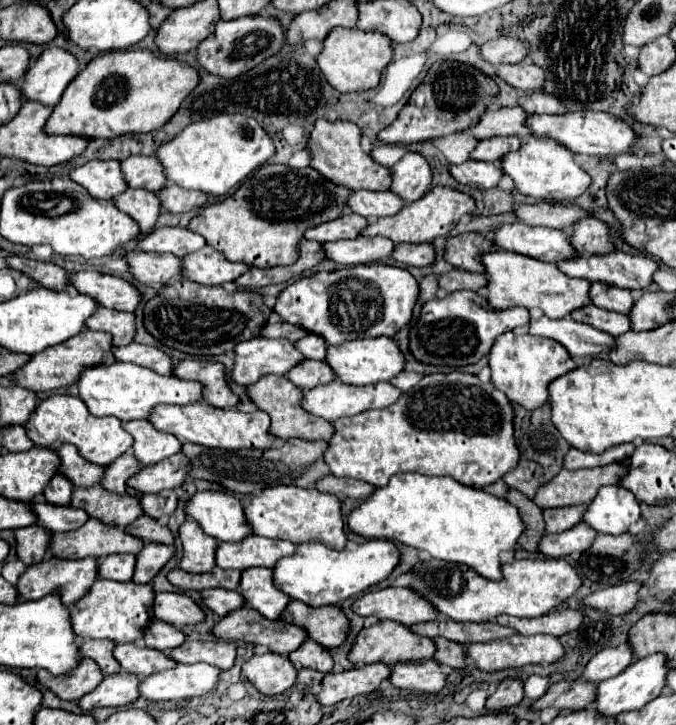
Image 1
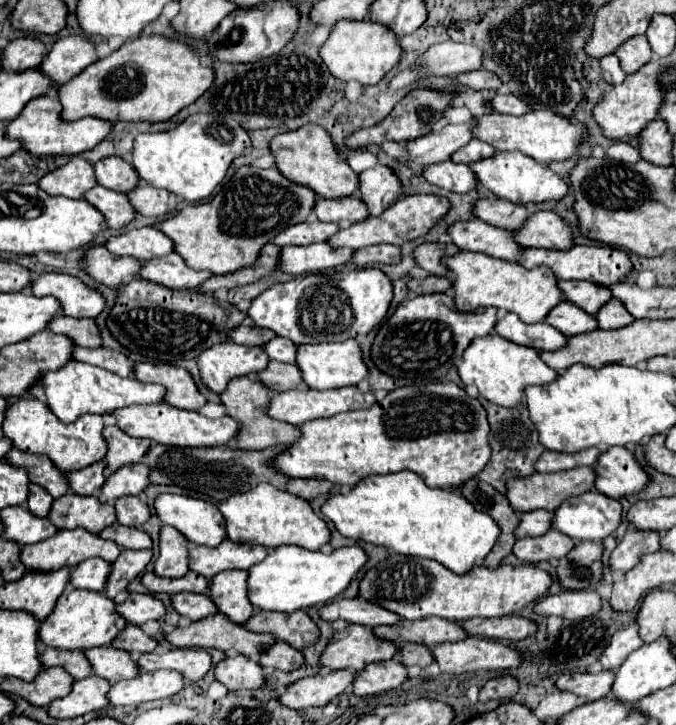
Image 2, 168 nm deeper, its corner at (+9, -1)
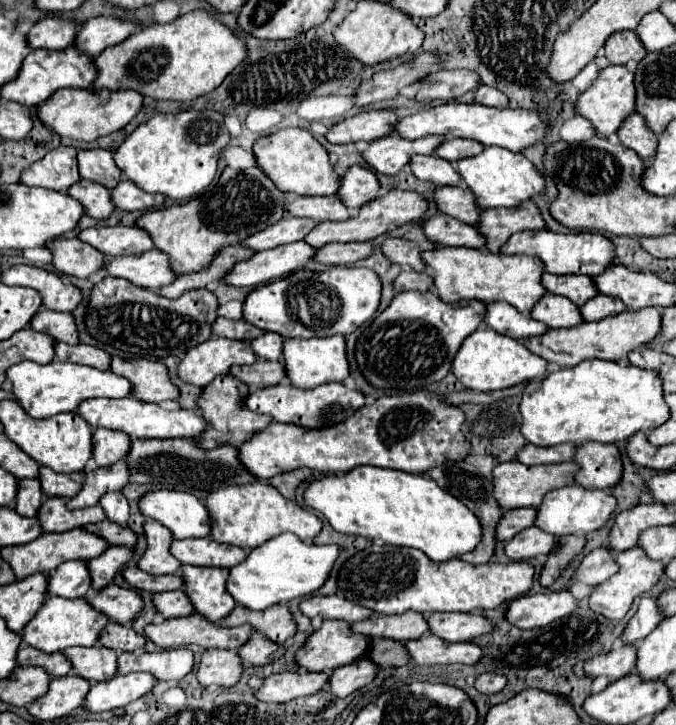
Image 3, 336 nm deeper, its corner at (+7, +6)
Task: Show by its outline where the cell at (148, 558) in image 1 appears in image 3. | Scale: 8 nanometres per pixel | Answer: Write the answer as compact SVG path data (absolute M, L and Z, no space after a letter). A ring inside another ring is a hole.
M108 547L100 557L88 561L90 577L92 577L92 589L102 591L106 585L114 581L114 575L128 565L128 561L134 557L134 549L128 547Z

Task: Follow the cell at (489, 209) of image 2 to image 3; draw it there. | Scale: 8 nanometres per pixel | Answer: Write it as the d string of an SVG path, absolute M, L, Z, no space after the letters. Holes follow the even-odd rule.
M464 185L438 187L436 205L442 213L470 225L478 225L480 215L484 213L484 209L478 209L478 205L474 205L474 193L470 193L470 189L466 189Z

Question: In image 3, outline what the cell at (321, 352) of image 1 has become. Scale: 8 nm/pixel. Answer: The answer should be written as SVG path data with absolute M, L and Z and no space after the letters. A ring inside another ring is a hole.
M264 333L262 337L254 339L250 343L250 347L262 359L280 361L282 359L282 341L284 341L284 337L278 337L278 333Z

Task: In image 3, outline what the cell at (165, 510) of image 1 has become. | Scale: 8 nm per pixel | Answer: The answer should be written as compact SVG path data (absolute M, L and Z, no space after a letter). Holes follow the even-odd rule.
M106 493L100 499L102 509L106 511L106 517L118 525L126 525L130 517L130 505L128 499L122 493Z

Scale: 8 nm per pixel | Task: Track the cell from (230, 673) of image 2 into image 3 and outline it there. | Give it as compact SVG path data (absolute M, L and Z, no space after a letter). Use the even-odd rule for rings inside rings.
M206 649L200 661L198 669L198 681L218 687L234 687L244 673L242 657L238 657L238 651L226 651L226 649Z

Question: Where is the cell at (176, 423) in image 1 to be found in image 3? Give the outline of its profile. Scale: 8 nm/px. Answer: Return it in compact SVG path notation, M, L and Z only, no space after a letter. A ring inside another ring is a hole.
M128 396L120 399L92 398L90 401L82 401L78 407L78 415L82 415L92 427L106 427L106 429L118 429L128 433L130 437L140 439L152 439L152 437L198 437L206 431L204 417L196 415L190 409L178 409L168 411L162 409L156 403L146 403L136 397Z

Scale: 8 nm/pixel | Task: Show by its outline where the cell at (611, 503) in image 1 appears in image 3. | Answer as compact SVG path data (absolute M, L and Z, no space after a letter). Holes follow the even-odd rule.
M566 485L562 489L554 489L546 493L542 505L538 507L536 527L552 535L588 535L600 527L604 527L610 515L616 509L616 499L610 491L586 489L580 485Z

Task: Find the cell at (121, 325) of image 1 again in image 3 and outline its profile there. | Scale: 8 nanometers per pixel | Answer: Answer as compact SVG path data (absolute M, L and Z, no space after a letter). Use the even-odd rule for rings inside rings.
M38 311L32 321L30 327L42 333L52 335L56 341L64 341L68 345L78 345L78 329L74 323L74 315L72 313L58 313L58 311Z

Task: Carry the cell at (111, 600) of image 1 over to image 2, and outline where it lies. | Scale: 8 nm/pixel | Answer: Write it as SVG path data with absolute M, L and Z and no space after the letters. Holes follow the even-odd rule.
M66 588L62 592L62 596L56 602L56 608L52 610L52 614L40 622L40 642L50 646L50 648L58 648L58 650L88 650L88 648L96 648L96 646L106 646L112 642L112 638L116 638L116 626L114 626L114 602L108 600L102 592L76 592L74 588Z

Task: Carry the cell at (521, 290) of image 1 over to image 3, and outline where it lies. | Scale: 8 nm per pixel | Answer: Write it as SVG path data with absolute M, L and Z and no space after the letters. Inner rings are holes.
M438 247L434 251L424 251L422 259L432 269L434 285L438 297L446 303L458 303L468 299L478 299L484 303L506 301L514 305L520 313L530 315L530 309L544 297L548 291L542 285L542 261L538 257L526 255L494 255L488 249L470 249L470 247Z

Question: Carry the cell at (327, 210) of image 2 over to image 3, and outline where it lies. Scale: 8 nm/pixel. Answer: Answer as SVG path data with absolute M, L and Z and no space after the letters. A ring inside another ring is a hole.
M336 195L332 197L296 197L288 201L286 211L296 217L310 217L318 223L322 221L346 221L350 211Z

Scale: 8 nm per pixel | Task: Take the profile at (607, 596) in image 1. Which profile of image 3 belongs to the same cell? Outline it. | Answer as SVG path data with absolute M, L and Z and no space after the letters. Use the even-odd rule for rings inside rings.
M568 589L562 591L546 591L536 595L524 595L514 599L508 607L508 621L520 629L534 629L544 627L566 613L578 609L578 601Z

